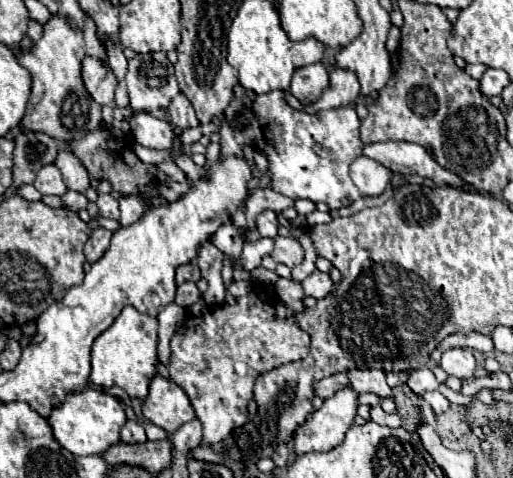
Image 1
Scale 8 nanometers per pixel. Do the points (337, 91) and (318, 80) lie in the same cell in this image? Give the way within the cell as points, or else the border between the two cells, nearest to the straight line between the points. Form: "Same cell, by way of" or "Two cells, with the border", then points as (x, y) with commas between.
Two cells, with the border (304, 106), (313, 104), (315, 103), (315, 101), (318, 101), (319, 97), (321, 97), (321, 93), (323, 93), (323, 91), (329, 86), (329, 69)

